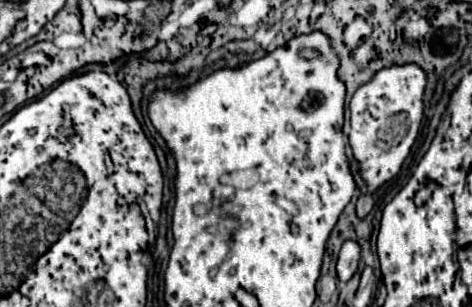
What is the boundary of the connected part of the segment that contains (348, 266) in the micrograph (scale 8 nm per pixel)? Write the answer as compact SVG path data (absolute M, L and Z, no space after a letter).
M345 241L339 251L339 259L337 259L337 273L341 281L349 281L353 277L353 273L359 267L359 259L361 259L359 243Z

